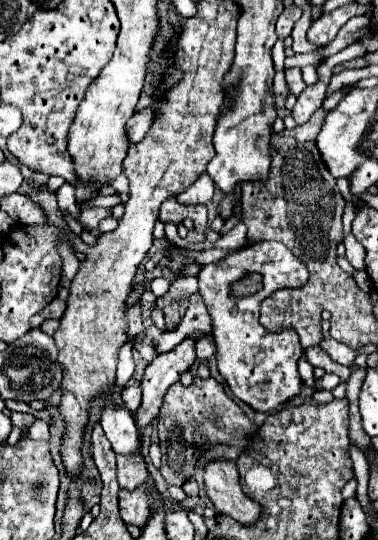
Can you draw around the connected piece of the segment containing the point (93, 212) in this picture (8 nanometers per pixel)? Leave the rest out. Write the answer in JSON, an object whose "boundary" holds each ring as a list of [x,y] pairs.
{"boundary":[[[83,208],[79,222],[83,226],[89,226],[91,230],[95,230],[99,226],[99,222],[107,216],[111,216],[111,208]]]}

